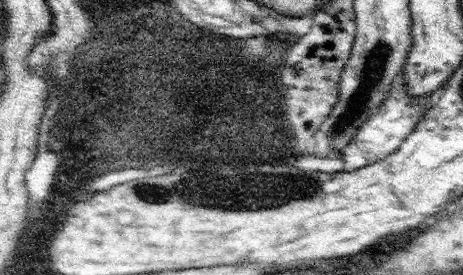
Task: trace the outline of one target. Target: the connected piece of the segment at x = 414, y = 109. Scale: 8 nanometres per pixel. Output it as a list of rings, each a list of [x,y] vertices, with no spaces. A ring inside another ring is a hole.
[[[397,79],[397,83],[391,85],[385,101],[381,101],[377,113],[373,113],[361,125],[361,129],[349,141],[349,147],[343,149],[343,167],[341,167],[341,173],[363,169],[363,167],[367,167],[371,163],[377,163],[377,161],[393,155],[399,149],[399,145],[407,139],[407,135],[413,133],[415,125],[423,119],[423,113],[427,111],[429,101],[431,101],[431,95],[411,99],[411,95],[407,93],[407,85],[403,83],[403,79]]]

